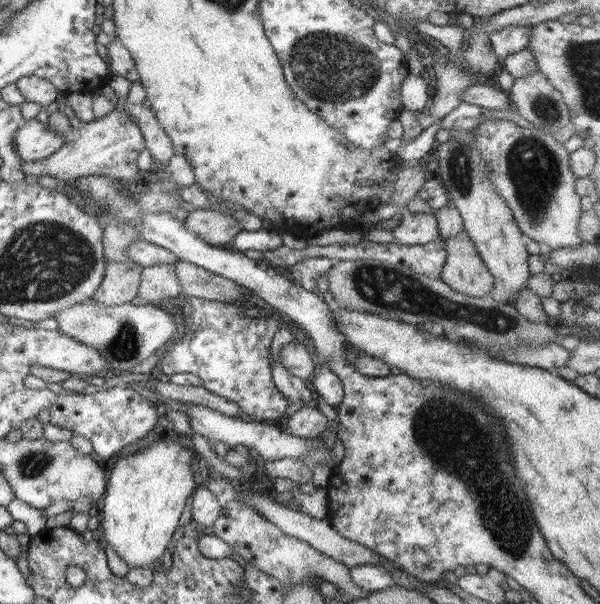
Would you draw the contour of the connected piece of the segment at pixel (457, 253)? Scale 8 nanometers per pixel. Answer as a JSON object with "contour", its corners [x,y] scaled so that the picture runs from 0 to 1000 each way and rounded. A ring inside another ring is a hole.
{"contour":[[[775,382],[758,394],[740,399],[743,435],[735,464],[755,482],[782,492],[808,492],[818,487],[825,462],[805,437],[792,404],[782,397]]]}

